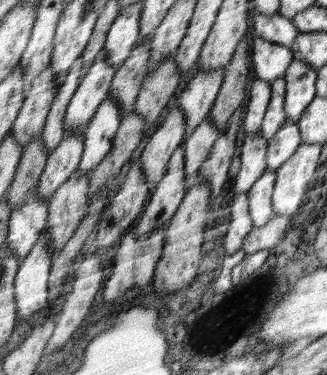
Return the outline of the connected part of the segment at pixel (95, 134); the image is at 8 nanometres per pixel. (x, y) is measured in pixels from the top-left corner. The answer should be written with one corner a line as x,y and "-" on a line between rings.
109,93
85,129
84,149
78,164
78,172
81,174
91,172
107,156
121,119
119,105

